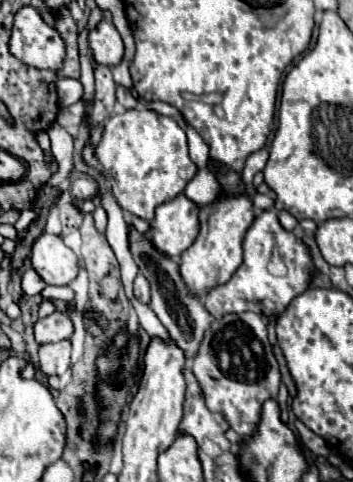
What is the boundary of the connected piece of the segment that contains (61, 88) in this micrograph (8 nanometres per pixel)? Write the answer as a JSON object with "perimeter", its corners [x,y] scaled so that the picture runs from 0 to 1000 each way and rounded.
{"perimeter":[[[167,164],[156,176],[161,176],[173,222],[195,222],[235,201],[235,176],[224,164]]]}

